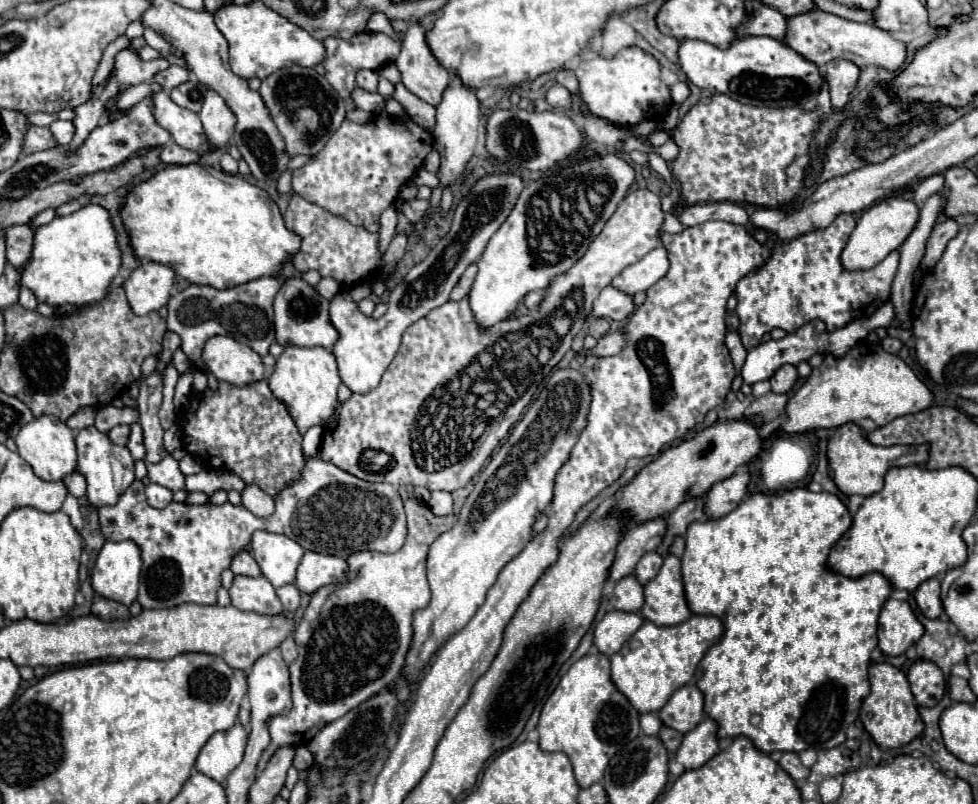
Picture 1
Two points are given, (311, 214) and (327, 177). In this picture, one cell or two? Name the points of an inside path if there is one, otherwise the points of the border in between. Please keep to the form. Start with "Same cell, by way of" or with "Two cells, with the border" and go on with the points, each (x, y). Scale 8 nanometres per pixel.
Two cells, with the border (294, 192), (303, 197), (305, 201), (314, 203), (321, 207), (321, 209), (333, 213), (333, 215), (340, 215), (349, 223), (364, 227), (365, 229)

